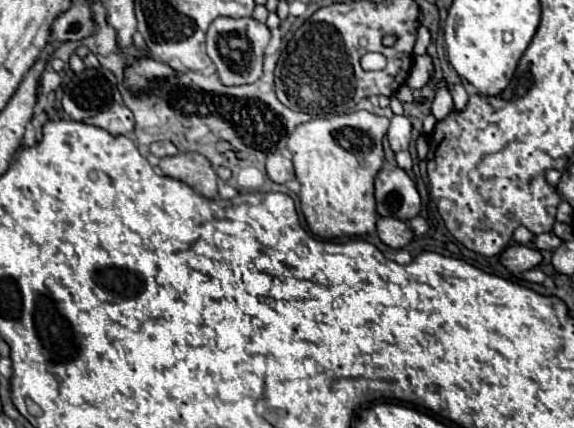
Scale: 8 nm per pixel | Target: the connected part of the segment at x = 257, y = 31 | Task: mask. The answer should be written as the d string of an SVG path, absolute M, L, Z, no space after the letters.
M218 17L216 21L212 21L206 33L206 53L216 65L216 73L222 85L228 85L228 87L248 85L258 81L262 77L262 59L264 59L264 49L268 41L270 41L268 27L252 17L242 17L242 19Z

